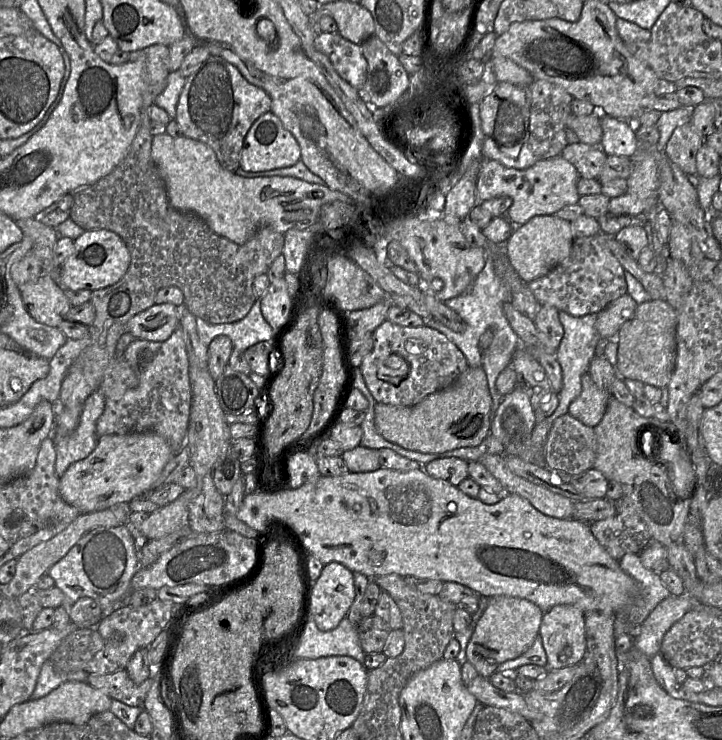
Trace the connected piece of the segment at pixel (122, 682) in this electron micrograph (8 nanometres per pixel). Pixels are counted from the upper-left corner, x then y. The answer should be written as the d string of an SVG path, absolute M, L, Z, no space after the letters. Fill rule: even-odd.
M120 670L107 675L89 675L86 683L125 705L143 707L153 681L156 680L147 678L143 683L135 684L126 670Z

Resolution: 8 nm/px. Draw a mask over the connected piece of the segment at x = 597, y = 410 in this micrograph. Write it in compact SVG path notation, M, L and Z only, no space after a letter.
M588 371L582 377L582 391L571 403L569 413L584 425L595 428L601 422L610 398L610 391L599 388Z

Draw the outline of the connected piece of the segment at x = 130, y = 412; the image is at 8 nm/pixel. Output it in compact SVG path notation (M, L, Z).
M180 326L163 342L135 339L122 356L138 376L138 385L119 401L105 400L104 411L96 423L98 438L152 432L164 438L174 452L187 444L191 412L189 362Z

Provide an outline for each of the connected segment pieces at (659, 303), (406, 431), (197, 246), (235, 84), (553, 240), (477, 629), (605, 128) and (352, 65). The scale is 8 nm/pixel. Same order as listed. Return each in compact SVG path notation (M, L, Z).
M650 300L638 305L631 319L620 328L616 342L617 375L624 380L637 380L657 388L667 387L676 363L676 328L678 311L666 300Z
M469 366L449 387L428 395L414 406L376 403L374 425L387 441L409 451L433 454L476 447L490 435L492 404L484 369Z
M153 44L146 48L130 52L128 62L134 62L136 60L142 60L146 63L146 84L145 90L142 97L142 108L141 108L141 119L138 131L122 161L107 175L103 176L96 182L89 184L85 187L77 189L73 194L73 204L69 210L70 218L84 230L91 229L108 229L117 233L126 243L128 250L130 252L130 265L125 273L125 275L115 284L92 291L90 302L92 303L95 311L95 319L93 323L89 326L90 331L90 345L74 360L71 364L68 372L80 371L88 385L91 387L92 392L99 389L103 380L103 376L106 368L108 367L110 361L115 357L116 348L120 337L127 332L128 321L137 315L138 313L150 308L155 304L155 295L159 289L167 286L175 286L182 290L184 294L184 306L189 310L194 316L199 317L211 324L224 324L232 323L243 319L251 310L253 304L256 301L256 296L253 290L253 282L255 276L267 273L273 261L282 254L284 247L284 234L276 232L271 228L265 227L258 230L245 244L238 245L229 239L219 236L214 233L206 222L194 213L182 212L175 209L169 202L165 182L162 179L155 162L151 156L152 140L153 135L150 133L150 122L152 121L149 116L149 108L154 104L156 97L165 89L167 84L167 79L170 74L169 62L170 62L170 47L163 44Z
M211 55L186 78L175 120L182 136L210 146L221 166L235 173L240 168L241 151L249 129L271 107L271 98L264 89L248 82L236 66L221 56Z
M535 216L516 228L505 246L505 253L518 275L526 283L545 276L569 256L574 240L571 224L554 216Z
M510 596L487 597L488 604L477 620L466 647L466 659L478 674L489 678L505 661L521 656L539 634L544 611L532 602Z
M605 114L600 116L603 134L599 148L607 155L630 158L640 147L633 124Z
M319 32L314 46L329 57L337 73L351 86L357 90L363 88L367 78L368 62L361 45L345 39L338 32Z

